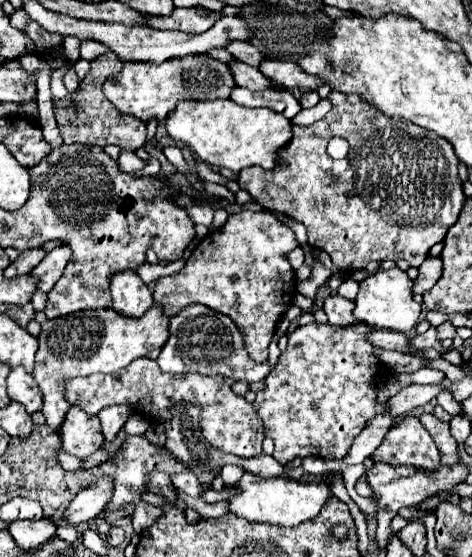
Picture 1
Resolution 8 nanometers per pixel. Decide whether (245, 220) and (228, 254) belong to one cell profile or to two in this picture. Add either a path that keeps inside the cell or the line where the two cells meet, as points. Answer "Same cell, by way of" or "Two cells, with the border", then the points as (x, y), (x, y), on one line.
Same cell, by way of (238, 239)

